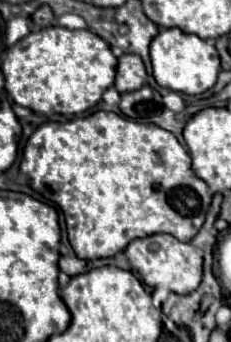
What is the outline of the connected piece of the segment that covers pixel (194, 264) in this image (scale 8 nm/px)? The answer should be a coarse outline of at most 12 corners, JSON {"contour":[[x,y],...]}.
{"contour":[[174,235],[134,239],[124,253],[150,287],[192,293],[202,251]]}

